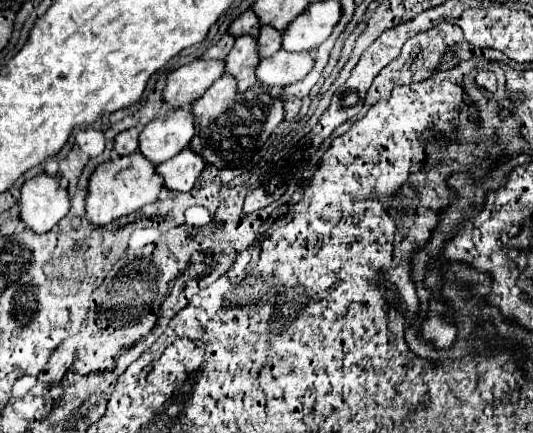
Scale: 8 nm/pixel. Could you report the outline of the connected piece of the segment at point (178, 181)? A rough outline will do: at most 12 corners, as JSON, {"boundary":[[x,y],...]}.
{"boundary":[[183,149],[155,173],[169,191],[187,193],[207,163]]}

